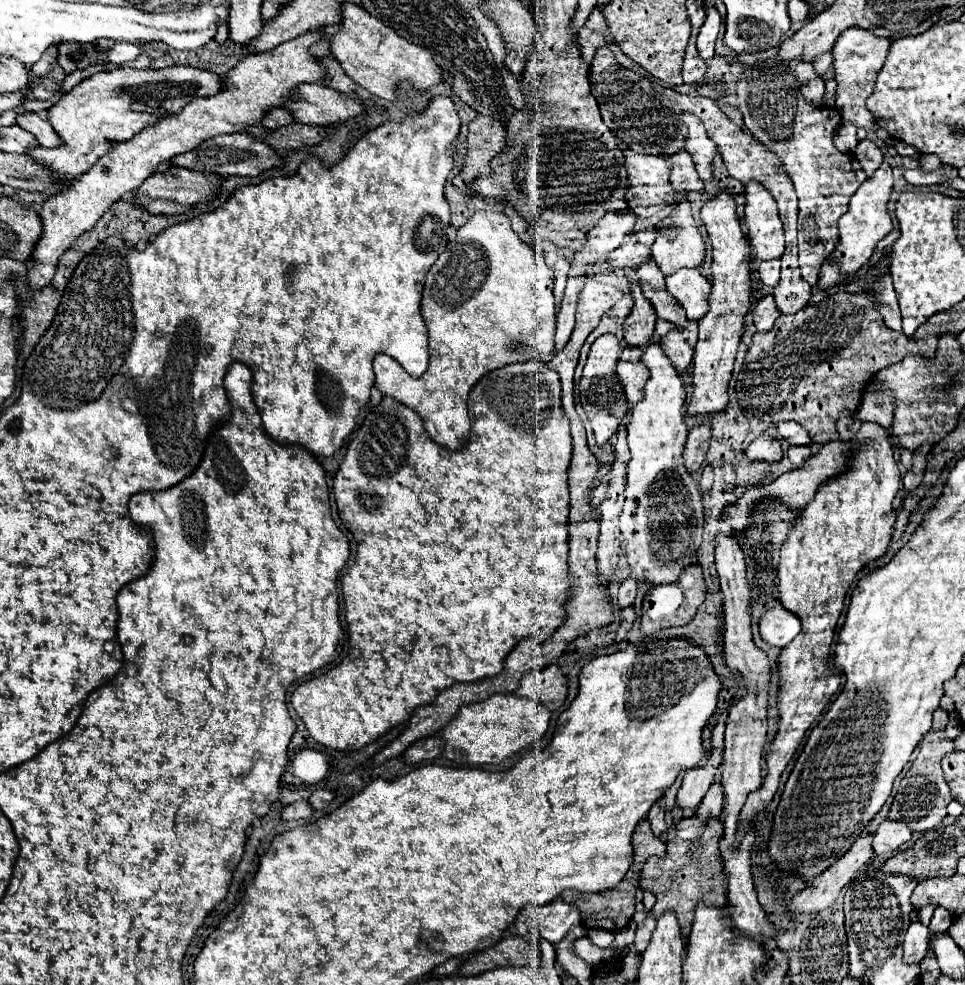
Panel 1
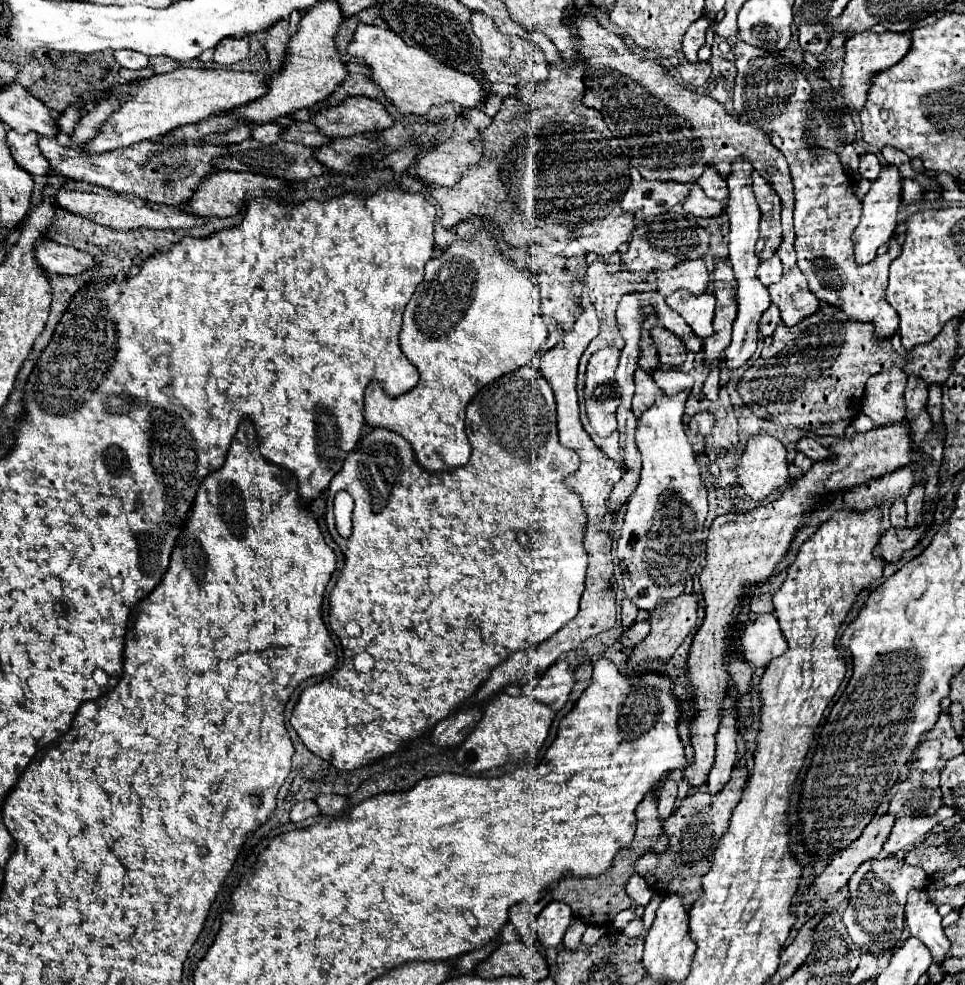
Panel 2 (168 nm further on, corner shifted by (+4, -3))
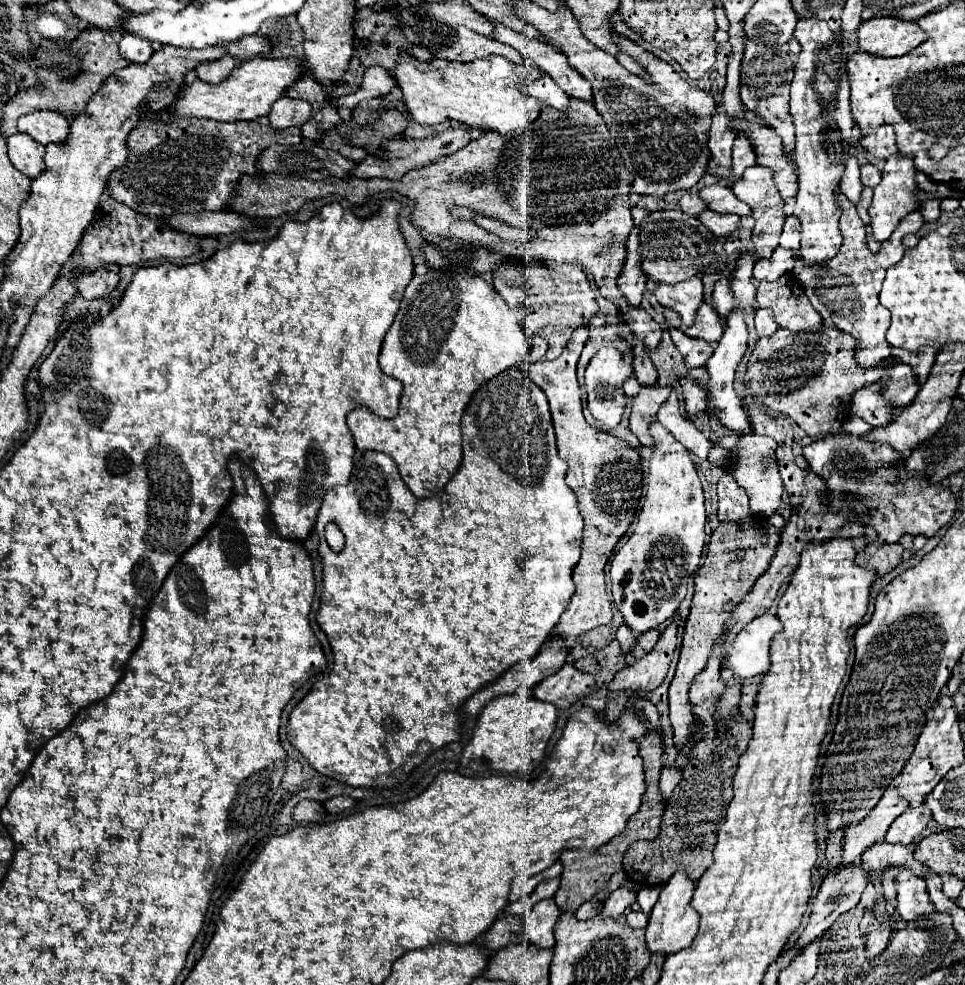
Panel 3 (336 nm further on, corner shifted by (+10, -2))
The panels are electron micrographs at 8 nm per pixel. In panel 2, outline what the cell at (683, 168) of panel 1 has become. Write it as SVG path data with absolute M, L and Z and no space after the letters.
M697 181L689 183L689 195L683 201L683 209L695 217L715 217L723 211L723 203L709 199Z

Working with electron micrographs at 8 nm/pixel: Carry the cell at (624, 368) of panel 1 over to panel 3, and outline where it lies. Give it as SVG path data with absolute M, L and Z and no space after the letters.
M643 386L641 392L633 400L633 412L631 412L631 432L639 438L643 446L653 446L653 438L649 434L651 422L657 418L659 408L669 398L669 388L661 386Z

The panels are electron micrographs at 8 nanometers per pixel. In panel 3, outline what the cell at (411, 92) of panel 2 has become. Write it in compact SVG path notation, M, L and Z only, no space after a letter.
M407 56L401 58L401 62L393 70L393 76L403 90L407 110L419 124L435 126L451 118L467 124L469 128L507 134L527 128L539 118L541 110L545 108L543 100L537 100L523 92L525 84L541 78L541 70L531 60L513 64L503 56L491 56L485 60L475 60L471 64L451 64L439 60L421 62Z

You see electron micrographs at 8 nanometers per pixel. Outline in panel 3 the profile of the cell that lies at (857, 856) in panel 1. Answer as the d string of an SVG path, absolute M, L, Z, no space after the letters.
M889 788L881 796L881 800L877 802L877 806L861 822L857 822L857 824L853 824L853 826L847 828L841 866L847 866L853 860L857 860L873 842L885 840L887 828L907 808L909 808L909 802L905 798L901 798L895 788Z

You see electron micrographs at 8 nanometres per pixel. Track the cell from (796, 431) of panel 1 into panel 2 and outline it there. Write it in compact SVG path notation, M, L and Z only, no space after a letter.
M801 437L801 439L797 441L797 451L805 453L805 455L807 455L809 459L813 459L813 461L829 457L829 451L827 451L827 447L819 445L819 443L817 443L813 437Z

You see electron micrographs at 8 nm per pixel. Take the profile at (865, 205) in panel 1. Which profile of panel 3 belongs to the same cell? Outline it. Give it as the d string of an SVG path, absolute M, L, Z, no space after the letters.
M893 154L883 168L883 180L881 184L875 188L875 196L873 196L873 204L869 208L869 216L871 216L871 224L873 224L873 236L883 242L891 236L891 232L897 228L897 224L913 210L919 208L915 194L919 190L917 182L915 182L915 164L913 164L913 156L903 156L903 154Z

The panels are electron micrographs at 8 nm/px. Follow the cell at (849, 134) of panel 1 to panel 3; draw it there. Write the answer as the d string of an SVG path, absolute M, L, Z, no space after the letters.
M851 158L849 166L845 168L843 180L841 180L841 192L857 206L861 202L861 192L863 192L863 184L859 180L859 166L857 160Z

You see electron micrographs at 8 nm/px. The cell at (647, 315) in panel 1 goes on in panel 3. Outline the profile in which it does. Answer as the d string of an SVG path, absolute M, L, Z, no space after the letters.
M641 342L635 344L633 348L633 368L635 368L635 378L641 386L651 386L657 382L657 370L649 358L649 354L645 352L645 346Z

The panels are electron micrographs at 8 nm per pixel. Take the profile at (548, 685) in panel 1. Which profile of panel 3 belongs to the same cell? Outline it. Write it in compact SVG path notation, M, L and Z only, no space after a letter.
M565 664L557 674L545 678L537 684L535 696L545 702L553 702L559 710L571 708L573 702L589 696L595 690L595 680L591 674L577 670L571 664Z

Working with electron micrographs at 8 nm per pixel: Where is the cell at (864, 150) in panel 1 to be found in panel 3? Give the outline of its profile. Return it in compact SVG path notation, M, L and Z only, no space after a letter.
M865 164L865 166L861 168L861 182L863 182L865 186L875 188L875 186L881 182L881 170L879 170L877 166L873 166L873 164Z

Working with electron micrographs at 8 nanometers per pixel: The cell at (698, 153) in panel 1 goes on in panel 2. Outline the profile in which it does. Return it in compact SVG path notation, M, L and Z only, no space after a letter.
M707 165L703 175L697 179L697 183L703 187L705 195L711 197L711 199L727 199L729 197L729 191L727 191L727 183L725 183L725 177L721 177L721 173L713 167L713 165Z

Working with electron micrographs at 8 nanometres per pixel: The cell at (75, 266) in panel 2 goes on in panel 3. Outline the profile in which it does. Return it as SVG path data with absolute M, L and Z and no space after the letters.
M97 270L97 274L83 274L79 278L79 294L85 300L101 300L107 298L119 282L119 272Z

